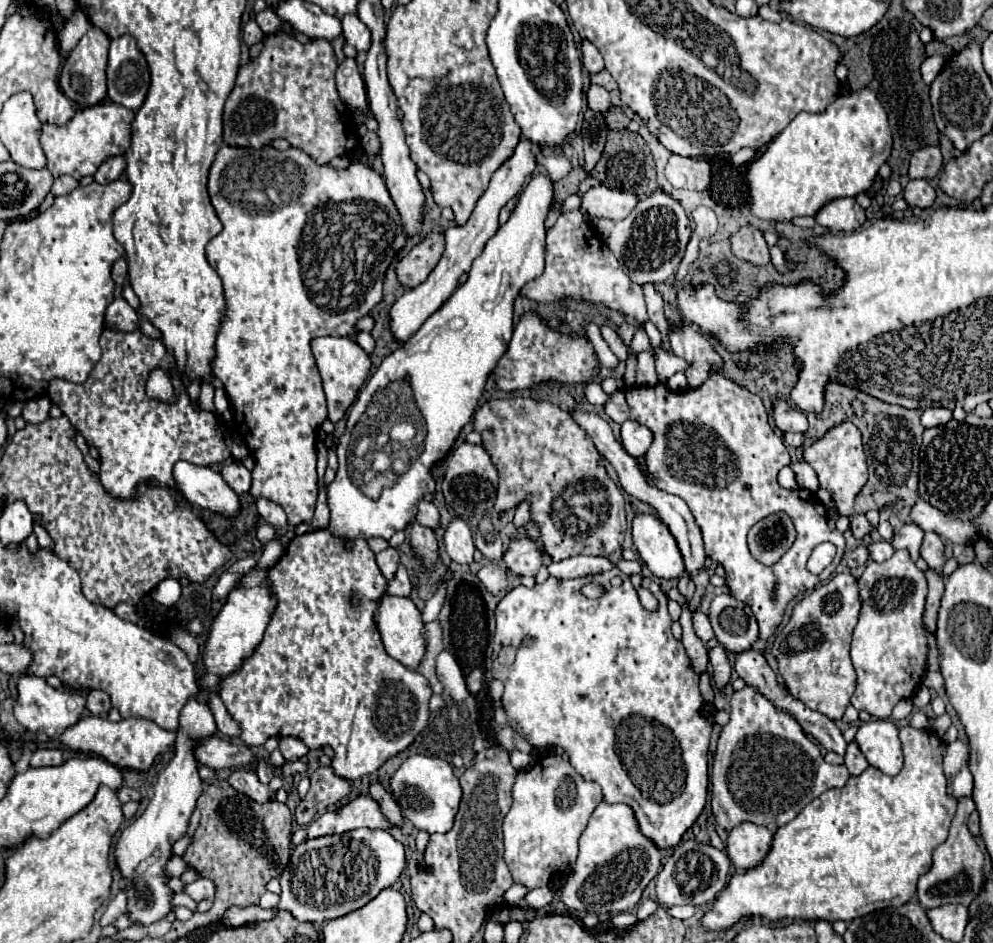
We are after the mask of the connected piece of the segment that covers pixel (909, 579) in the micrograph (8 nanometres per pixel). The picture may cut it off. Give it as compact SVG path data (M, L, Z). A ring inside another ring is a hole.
M896 551L884 563L870 563L860 583L862 611L852 635L852 663L858 673L858 685L852 705L866 709L876 719L888 719L894 705L912 697L926 669L926 633L922 631L922 613L926 601L926 577L906 551Z

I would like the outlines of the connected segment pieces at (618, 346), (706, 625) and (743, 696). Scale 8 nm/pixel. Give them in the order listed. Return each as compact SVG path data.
M602 325L602 337L604 337L604 341L610 345L610 349L612 349L612 353L620 359L620 361L626 361L626 347L624 347L624 343L622 343L622 339L616 335L616 331L612 331L608 325Z
M696 611L692 619L694 619L694 631L696 631L696 635L698 635L704 643L714 637L714 631L712 631L712 625L710 625L708 615L704 615L702 611Z
M750 685L734 691L730 721L722 727L712 763L712 813L724 831L732 831L744 821L776 831L792 821L806 803L828 789L844 787L848 779L848 769L826 763L792 715L778 711Z

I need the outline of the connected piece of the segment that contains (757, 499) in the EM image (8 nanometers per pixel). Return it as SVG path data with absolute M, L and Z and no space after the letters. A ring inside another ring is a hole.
M714 373L702 387L684 391L670 391L662 383L656 387L624 387L610 395L604 409L614 423L632 419L652 431L654 441L646 451L646 471L658 489L678 495L690 507L702 529L706 555L726 569L726 583L734 599L750 605L754 611L760 631L752 649L764 655L768 639L782 623L788 603L834 573L844 555L844 537L840 531L828 529L826 509L814 491L788 491L778 485L778 471L790 463L790 455L768 425L762 399ZM780 511L790 515L796 541L776 565L764 567L750 555L746 535L756 521ZM826 541L836 545L836 557L820 575L812 575L806 569L806 561L812 549ZM774 583L778 585L776 599L772 599Z

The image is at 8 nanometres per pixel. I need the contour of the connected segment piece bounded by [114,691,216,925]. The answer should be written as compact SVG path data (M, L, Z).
M200 691L200 697L190 699L182 709L174 751L176 755L158 775L158 781L154 785L154 797L148 801L144 813L136 817L134 823L130 823L126 829L122 829L116 841L114 859L126 887L126 915L136 925L152 925L156 921L162 921L170 911L174 911L174 891L168 887L170 875L166 871L166 863L172 857L172 845L186 837L188 821L202 791L202 779L198 777L198 763L192 755L192 749L200 737L214 733L216 723L212 711L206 705L206 695Z

